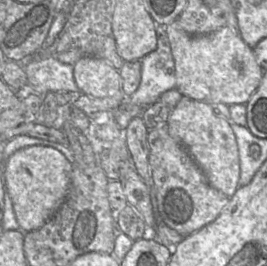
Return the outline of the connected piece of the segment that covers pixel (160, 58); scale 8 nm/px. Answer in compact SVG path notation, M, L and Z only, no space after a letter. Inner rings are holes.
M155 25L156 49L141 60L141 81L138 89L126 97L127 105L114 112L114 118L121 129L130 121L141 116L146 108L159 100L160 96L176 88L175 63L167 35L167 26Z

